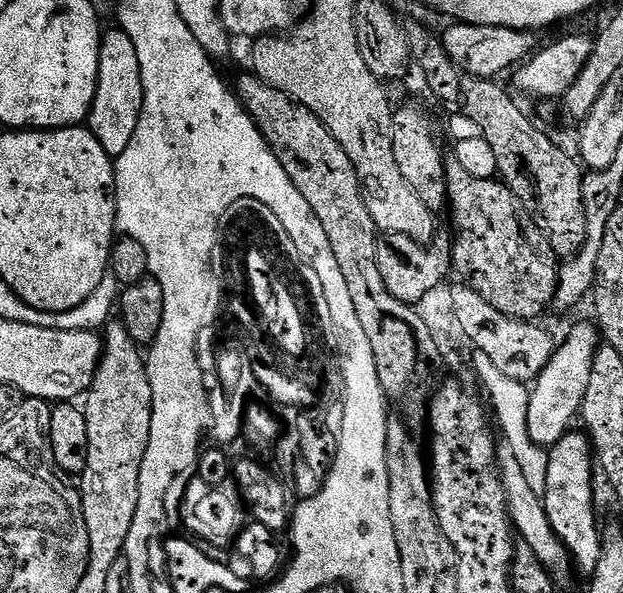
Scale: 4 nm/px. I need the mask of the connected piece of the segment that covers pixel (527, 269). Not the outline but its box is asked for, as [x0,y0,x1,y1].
[444,160,556,320]

